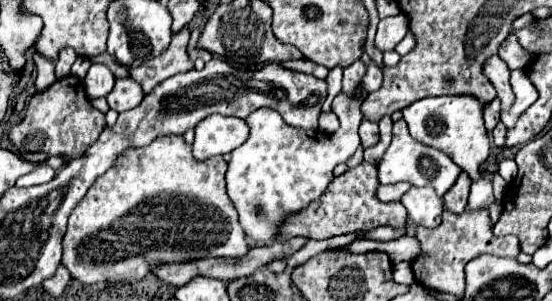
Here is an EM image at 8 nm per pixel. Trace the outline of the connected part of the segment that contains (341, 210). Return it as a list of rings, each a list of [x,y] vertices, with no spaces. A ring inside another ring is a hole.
[[[359,164],[357,168],[349,168],[343,176],[333,178],[329,184],[329,190],[313,202],[313,206],[307,206],[301,210],[301,214],[295,214],[289,218],[285,226],[281,226],[279,240],[293,238],[293,236],[305,236],[313,240],[331,238],[337,234],[349,234],[355,230],[371,230],[375,226],[393,226],[393,228],[405,228],[407,226],[407,210],[401,202],[381,202],[377,198],[377,170],[373,164]]]

